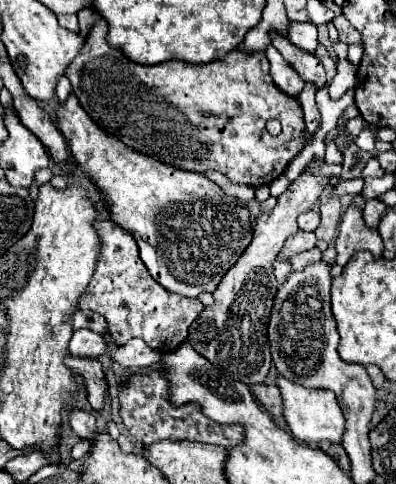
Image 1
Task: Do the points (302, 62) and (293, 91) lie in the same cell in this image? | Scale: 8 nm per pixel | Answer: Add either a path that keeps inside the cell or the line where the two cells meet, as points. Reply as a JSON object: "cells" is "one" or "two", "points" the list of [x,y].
{"cells":"two","points":[[278,50],[280,55],[288,62],[288,65],[291,65],[292,69],[296,70],[296,73],[298,73],[300,79],[305,84]]}

